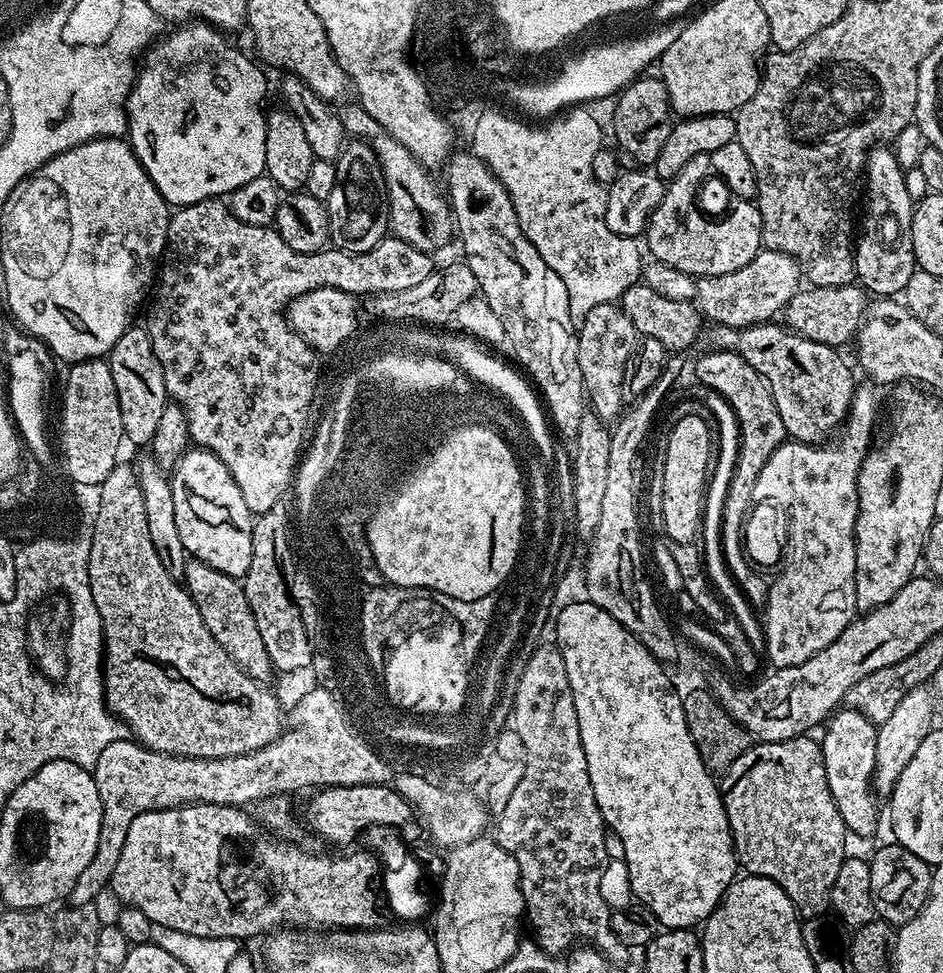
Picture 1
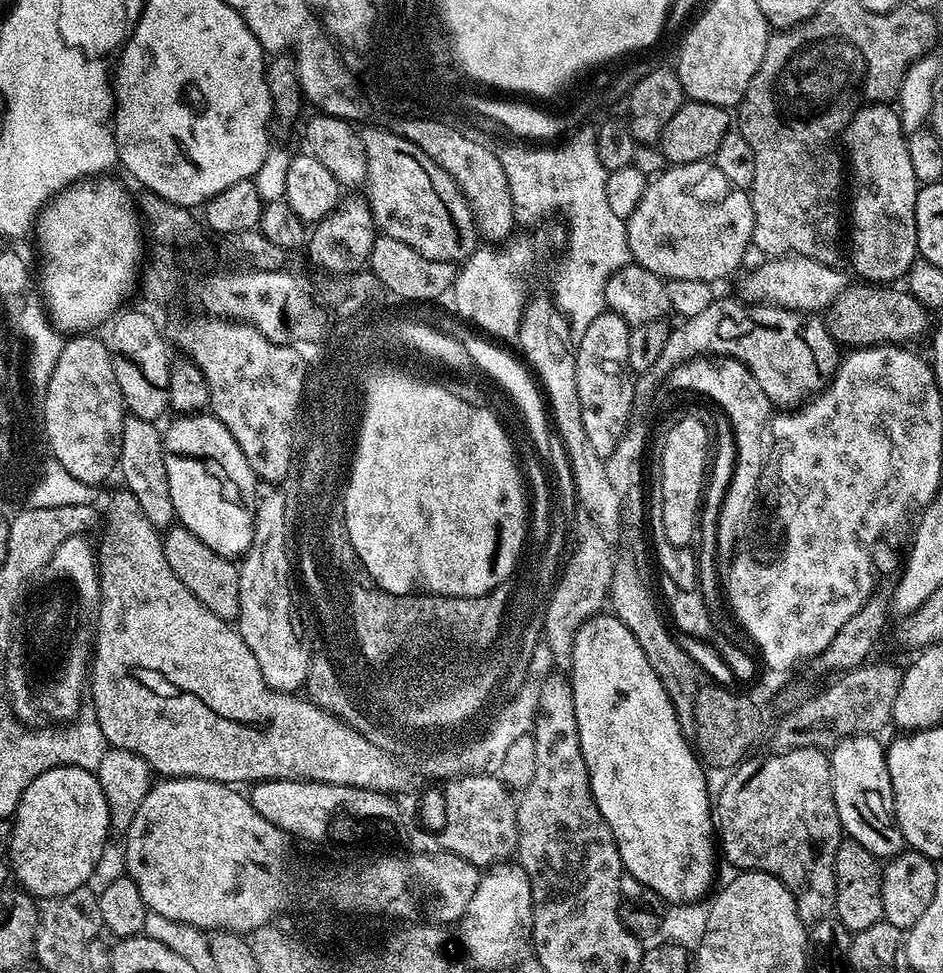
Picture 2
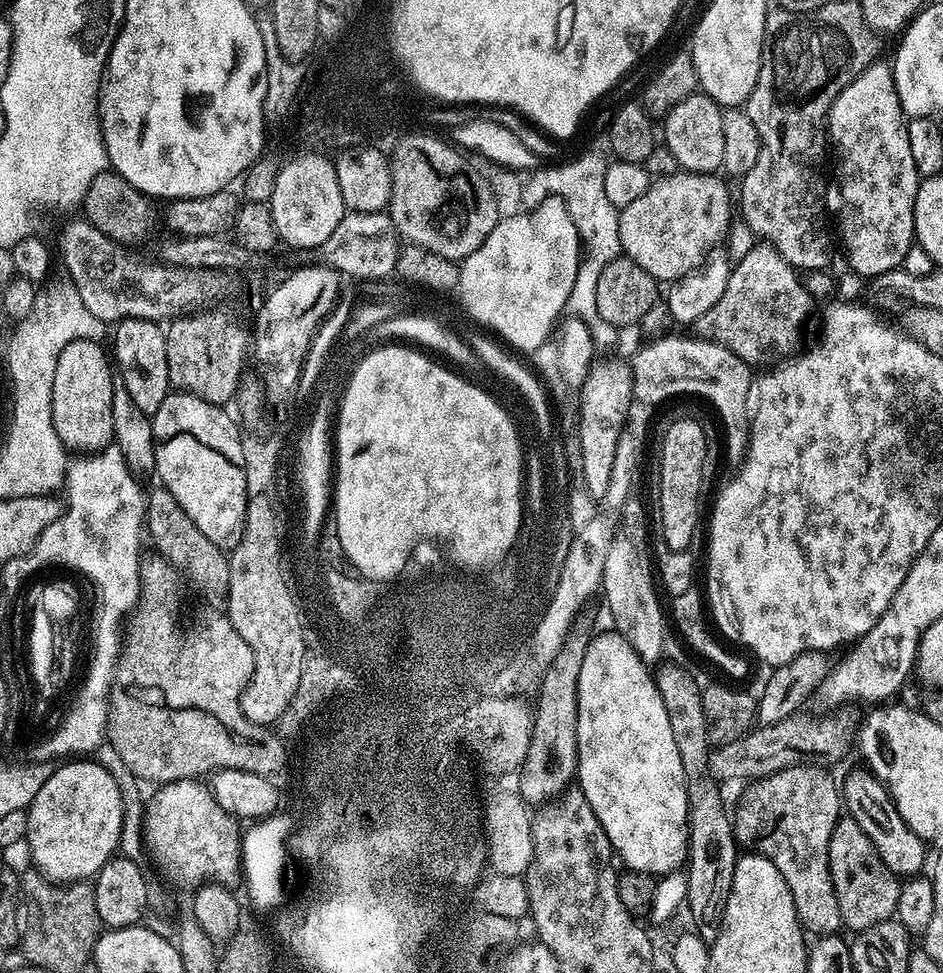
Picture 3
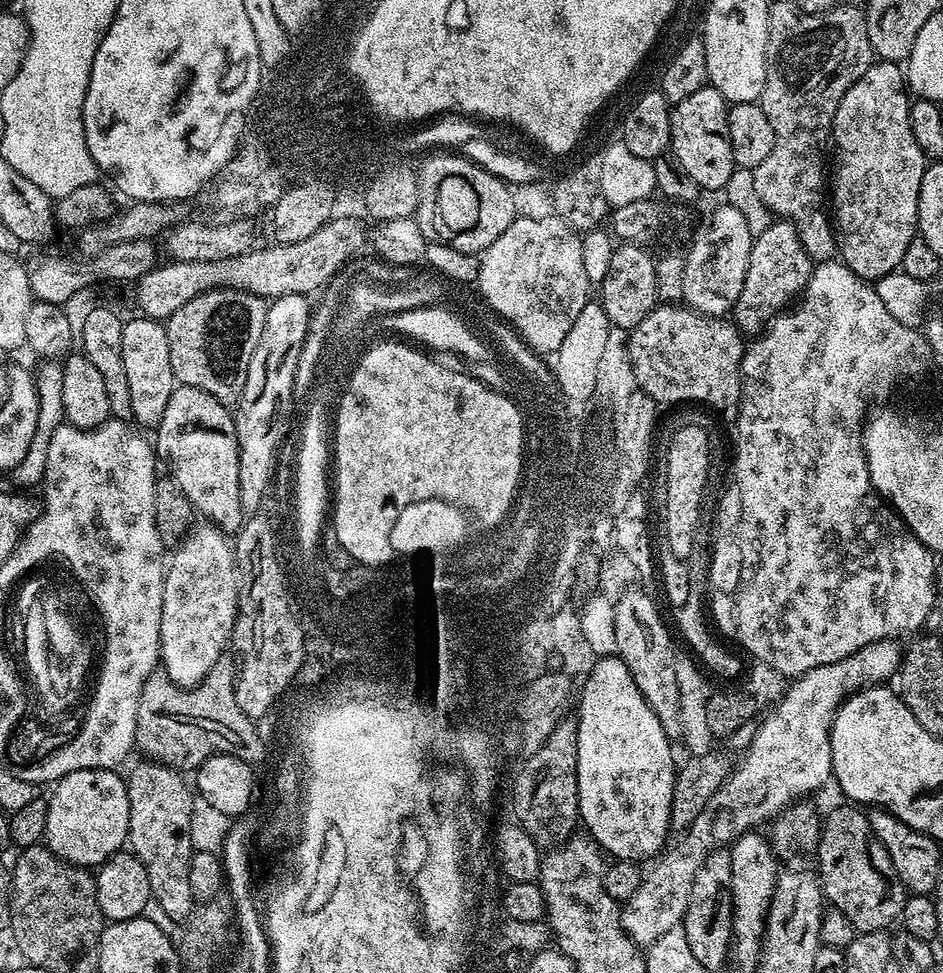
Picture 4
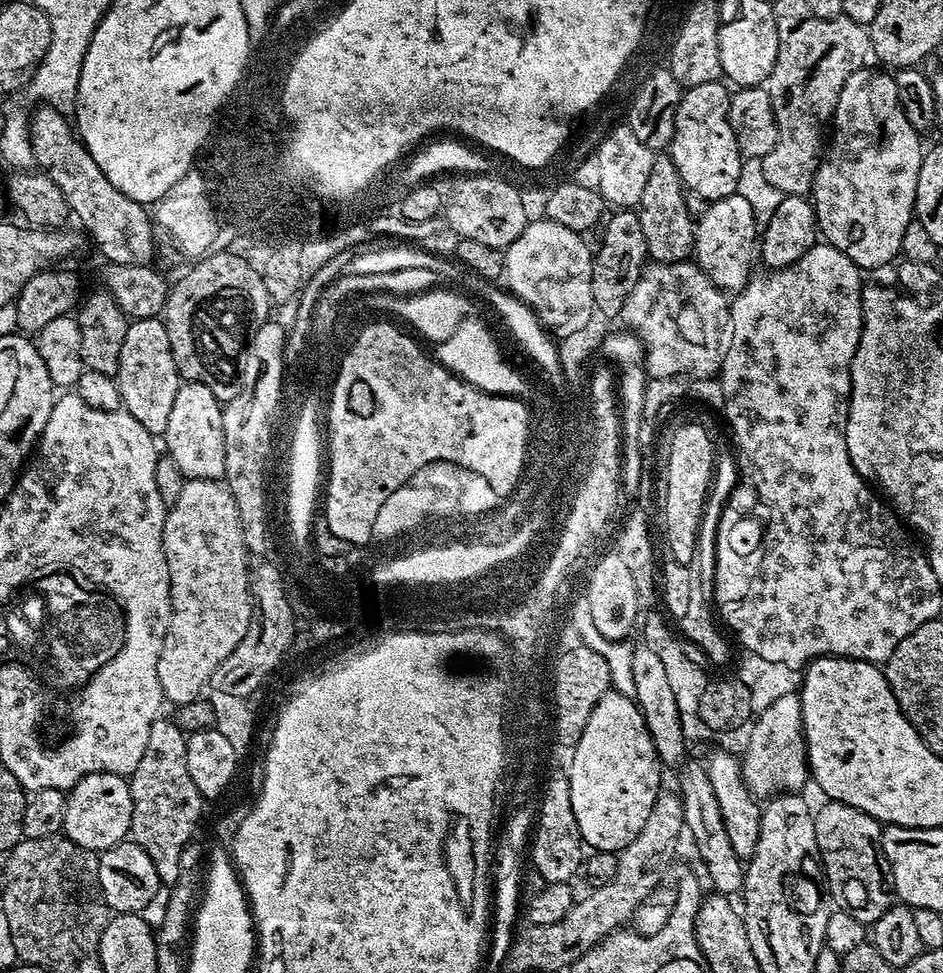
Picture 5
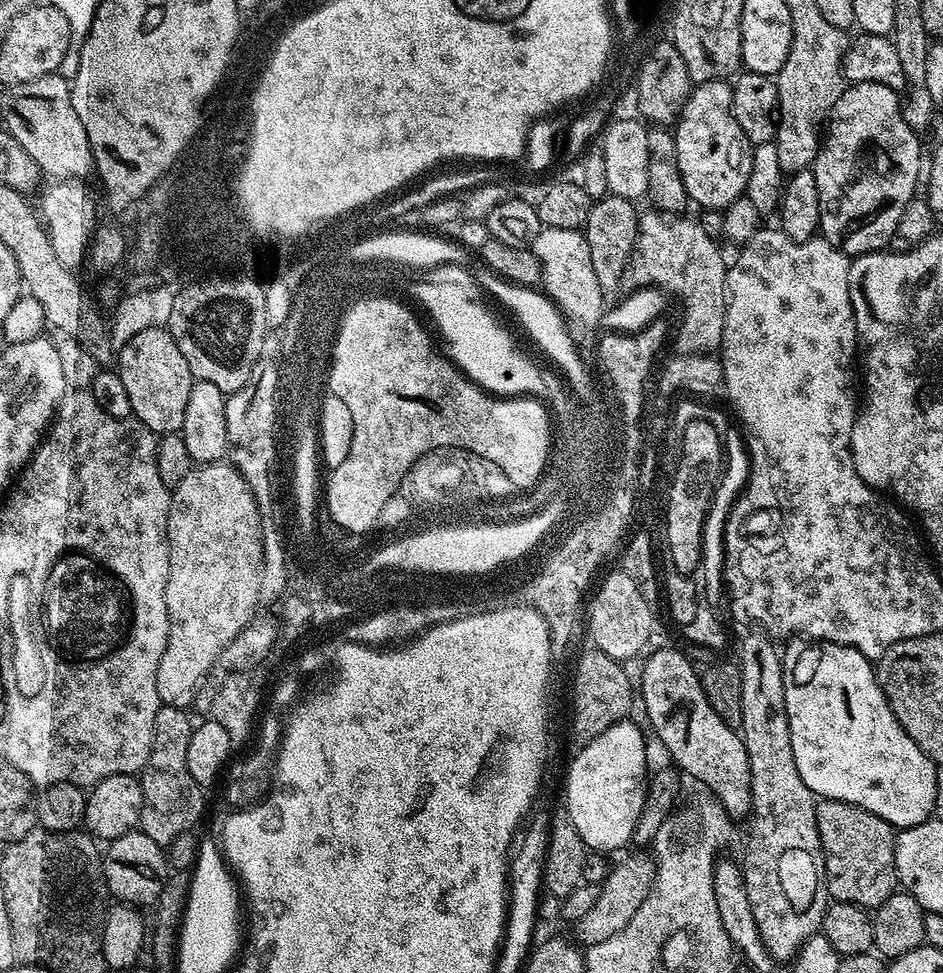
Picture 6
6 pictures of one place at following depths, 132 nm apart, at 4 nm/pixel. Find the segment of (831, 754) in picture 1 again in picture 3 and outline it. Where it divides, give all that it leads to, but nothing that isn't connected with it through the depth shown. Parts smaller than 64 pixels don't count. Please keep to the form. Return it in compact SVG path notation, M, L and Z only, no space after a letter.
M863 771L852 772L842 780L842 804L847 815L852 816L854 822L862 826L862 830L866 830L866 838L874 842L882 862L886 862L890 871L895 872L900 878L917 875L923 869L920 867L924 864L924 851L926 851L924 841L904 824L891 794L880 783L880 779L873 776L871 771Z

